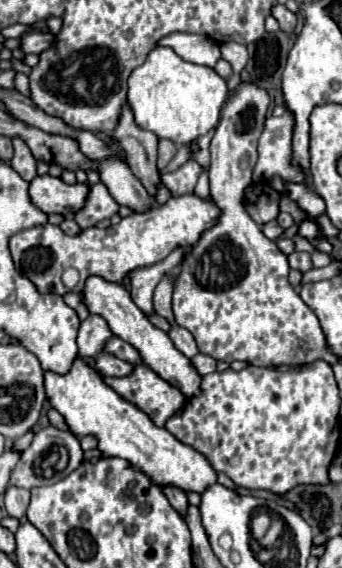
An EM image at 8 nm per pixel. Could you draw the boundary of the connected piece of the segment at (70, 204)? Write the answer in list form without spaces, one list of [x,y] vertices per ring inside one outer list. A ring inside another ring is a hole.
[[[36,175],[30,181],[30,199],[44,213],[74,213],[82,209],[84,199],[88,195],[88,185],[76,183],[68,185],[60,177],[52,175]]]

